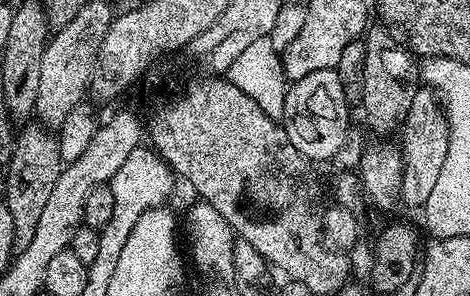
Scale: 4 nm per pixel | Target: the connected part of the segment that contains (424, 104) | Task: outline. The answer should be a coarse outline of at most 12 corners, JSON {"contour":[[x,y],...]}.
{"contour":[[420,95],[402,127],[402,203],[433,194],[451,131],[438,99]]}

